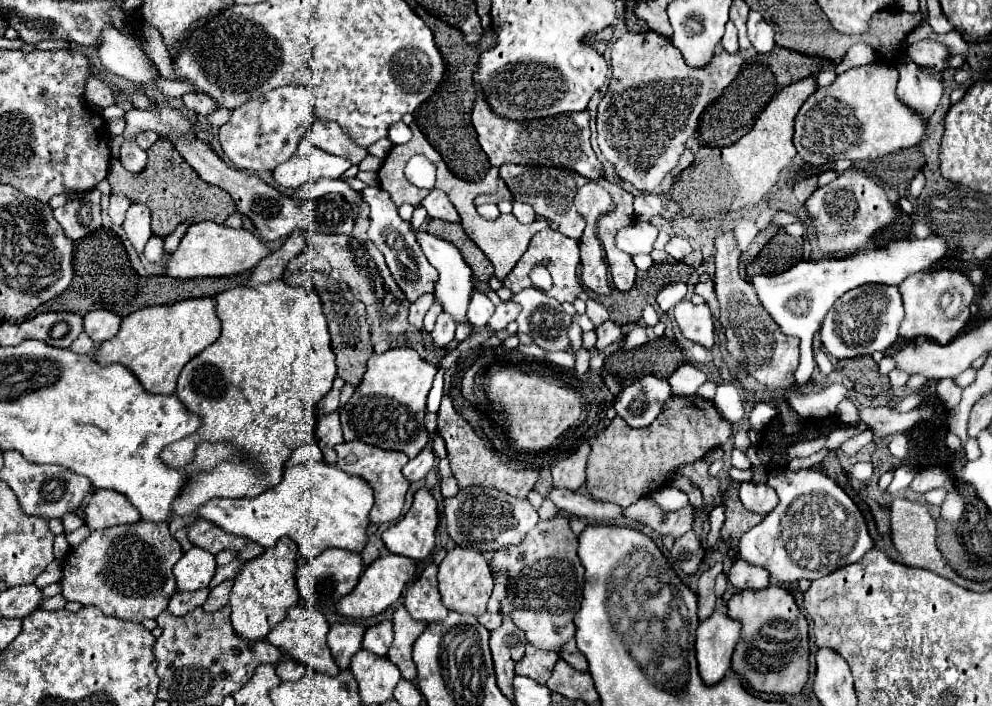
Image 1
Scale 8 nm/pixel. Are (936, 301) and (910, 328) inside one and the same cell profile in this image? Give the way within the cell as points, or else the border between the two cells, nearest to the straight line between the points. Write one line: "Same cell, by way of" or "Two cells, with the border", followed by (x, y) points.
Same cell, by way of (919, 311)

